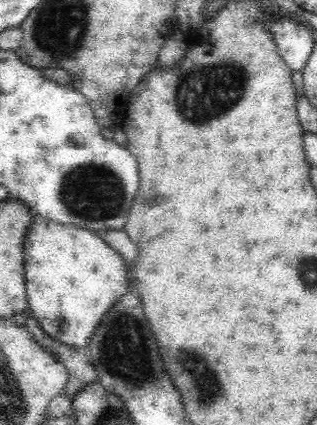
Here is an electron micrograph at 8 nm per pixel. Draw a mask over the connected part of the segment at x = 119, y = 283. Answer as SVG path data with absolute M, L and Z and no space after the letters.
M35 216L24 242L28 305L42 330L52 339L85 348L98 322L128 290L122 257L93 230Z

